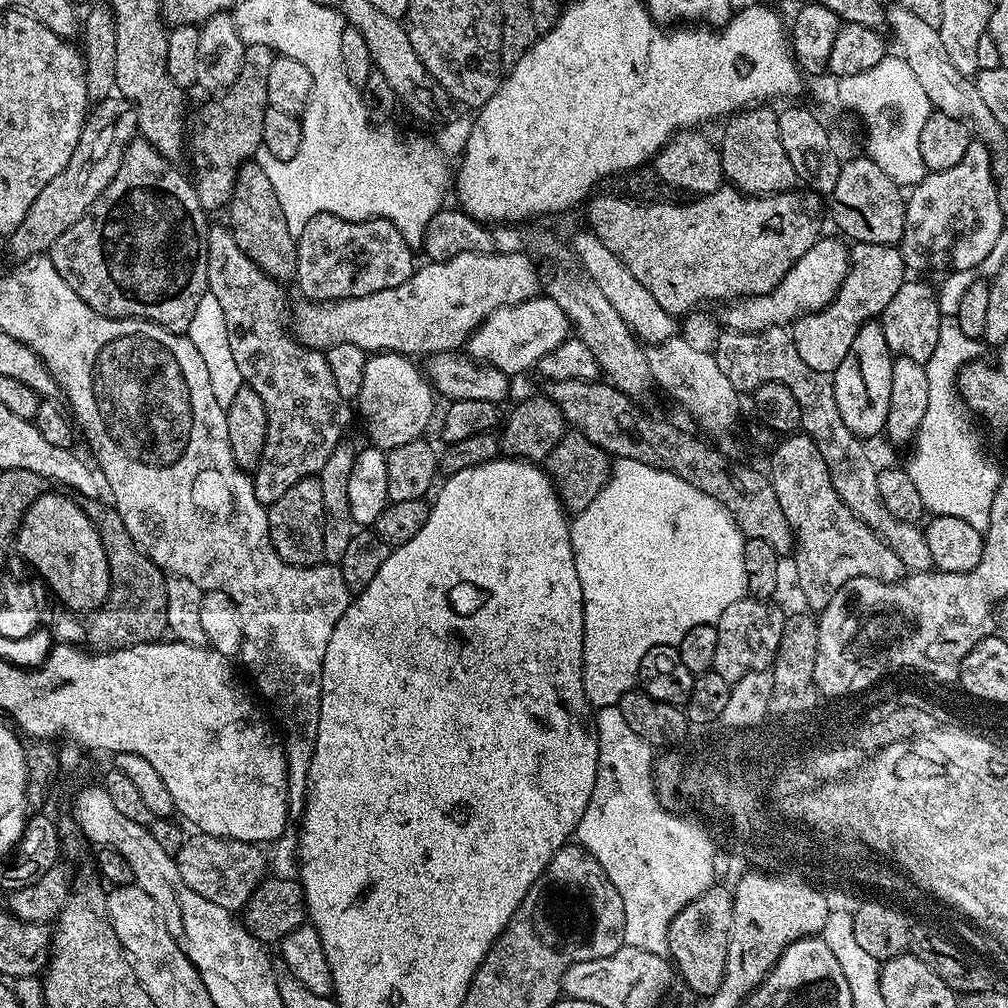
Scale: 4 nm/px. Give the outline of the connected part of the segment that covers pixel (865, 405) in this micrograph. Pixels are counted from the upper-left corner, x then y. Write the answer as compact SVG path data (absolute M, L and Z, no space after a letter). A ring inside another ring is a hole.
M873 322L862 326L854 343L850 345L850 354L842 358L842 366L831 373L832 385L834 386L834 398L838 402L838 414L842 414L842 422L850 426L850 430L861 438L881 435L886 426L886 414L890 410L890 378L892 377L892 351L886 346L886 334L882 334L879 323Z

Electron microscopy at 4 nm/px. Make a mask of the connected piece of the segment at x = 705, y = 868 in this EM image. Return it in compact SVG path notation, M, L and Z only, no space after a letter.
M619 706L599 709L594 716L594 731L598 746L598 768L594 778L596 793L586 806L574 836L604 867L614 890L618 890L622 898L625 945L664 956L668 947L670 922L687 904L694 902L694 898L713 887L716 852L712 849L712 836L698 830L695 824L681 824L680 821L665 816L656 807L656 792L652 781L653 745L647 744L642 738L638 738L638 734L634 734L634 730L630 730L626 718L622 718Z

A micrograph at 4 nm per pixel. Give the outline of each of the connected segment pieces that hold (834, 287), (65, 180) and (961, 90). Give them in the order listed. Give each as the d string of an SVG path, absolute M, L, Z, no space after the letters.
M827 238L817 240L816 245L787 271L786 277L782 282L778 282L773 292L733 303L732 312L724 316L725 322L728 323L727 327L733 332L762 332L766 328L787 325L796 321L799 316L826 307L835 298L848 273L850 252L845 241L840 240L827 240Z
M119 94L107 96L89 111L84 121L84 129L78 138L78 146L74 146L74 154L70 154L70 162L62 170L62 174L54 174L50 182L42 189L42 194L34 198L34 206L26 210L26 218L22 218L22 226L7 237L8 252L13 261L23 262L34 256L43 256L94 206L96 199L114 182L114 174L118 174L120 163L124 161L124 151L128 149L128 141L138 136L138 114L136 105L131 104Z
M900 2L887 9L886 24L889 29L892 27L892 36L900 47L897 48L899 55L903 56L910 70L914 70L914 75L922 90L926 90L926 98L930 98L933 109L944 112L955 120L967 122L971 131L989 146L1002 143L1006 136L1005 128L994 118L994 114L990 114L986 102L982 102L982 94L978 94L975 79L963 76L954 62L950 62L950 54L946 54L946 46L942 46L940 29L930 26L930 22L922 22L922 18L917 18L915 14L910 14L910 10L906 10Z

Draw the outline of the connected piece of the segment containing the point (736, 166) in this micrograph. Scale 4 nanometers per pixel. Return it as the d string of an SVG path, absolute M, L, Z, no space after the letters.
M756 106L751 110L741 110L725 124L728 125L724 128L724 141L719 141L718 147L724 179L731 187L750 196L771 196L773 192L787 192L797 187L796 171L778 134L775 107Z

